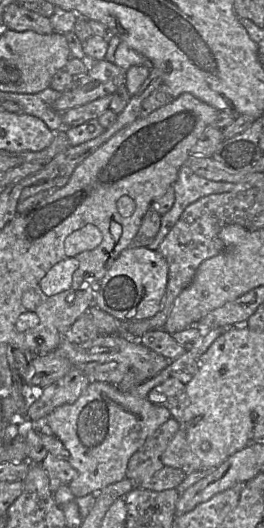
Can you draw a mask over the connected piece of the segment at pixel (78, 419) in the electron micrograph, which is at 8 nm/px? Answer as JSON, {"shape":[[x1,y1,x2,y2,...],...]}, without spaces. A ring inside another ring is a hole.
{"shape":[[212,328,203,331,199,345,192,348,192,351,186,351,182,356,170,361,156,376,127,392,120,391,111,383,95,381,89,384,74,403,59,406,46,417,52,434,64,444,69,452,67,460,76,470,76,476,68,486,78,505,82,504,82,499,94,496,106,486,125,478,130,457,149,436,171,418,167,408,148,400,149,392,170,378,174,372,182,371,190,362,198,360,225,329]]}

